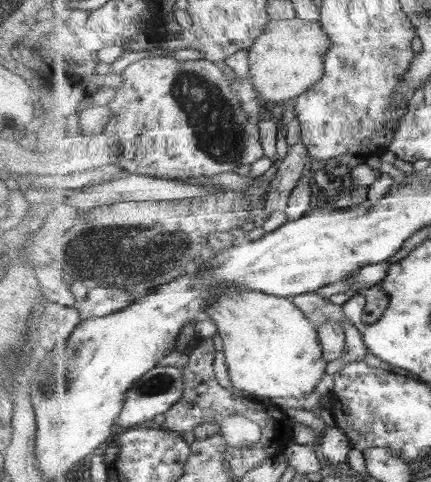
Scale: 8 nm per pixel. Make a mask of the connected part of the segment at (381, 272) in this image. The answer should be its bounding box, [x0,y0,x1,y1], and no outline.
[316,263,393,296]

